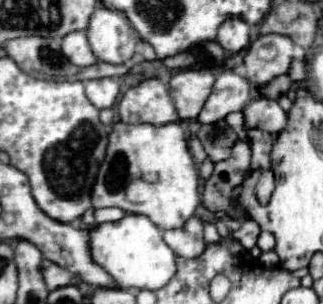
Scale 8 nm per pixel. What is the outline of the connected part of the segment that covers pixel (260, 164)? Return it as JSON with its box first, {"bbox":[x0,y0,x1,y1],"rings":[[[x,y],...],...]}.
{"bbox":[247,129,275,175],"rings":[[[247,129],[249,145],[251,145],[251,169],[247,175],[251,175],[255,169],[267,169],[269,167],[269,153],[275,143],[273,135],[259,129]]]}

